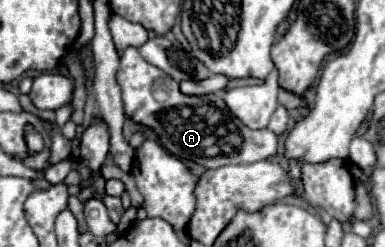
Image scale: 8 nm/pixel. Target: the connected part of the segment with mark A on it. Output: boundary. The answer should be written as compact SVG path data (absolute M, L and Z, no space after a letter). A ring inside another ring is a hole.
M127 48L121 52L117 80L123 90L125 114L135 122L153 128L163 148L167 148L173 156L197 162L205 168L219 168L225 164L251 164L267 160L277 152L277 136L271 130L251 130L241 124L219 94L207 94L203 98L185 96L179 92L179 82L173 82L175 90L159 86L161 76L165 74L143 60L137 48ZM219 126L221 134L217 130Z

